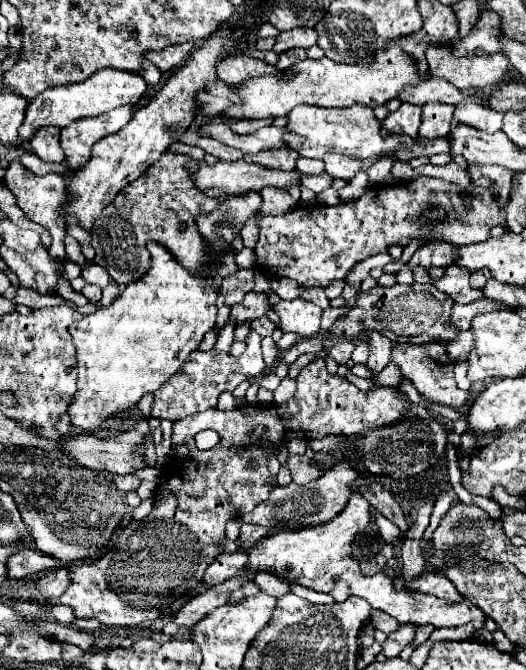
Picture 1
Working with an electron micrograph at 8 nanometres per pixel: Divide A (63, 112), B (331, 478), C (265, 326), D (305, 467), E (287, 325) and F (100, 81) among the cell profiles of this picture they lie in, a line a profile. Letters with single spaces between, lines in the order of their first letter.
A F
B
C
D
E

